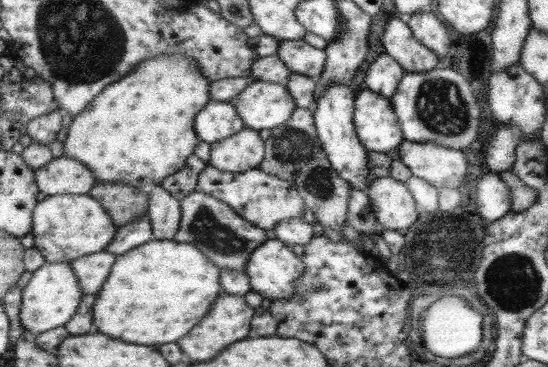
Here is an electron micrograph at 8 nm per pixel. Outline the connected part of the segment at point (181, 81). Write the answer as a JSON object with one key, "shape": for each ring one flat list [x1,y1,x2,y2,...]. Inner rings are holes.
{"shape":[[174,53,145,58,130,74,106,86,94,98,94,102,73,117,68,138,63,142,62,156,86,164,98,182,115,181,135,187,162,182,167,176,184,168,187,158,201,142,194,129,194,118,211,101,210,82,202,73,199,63,190,55]]}

